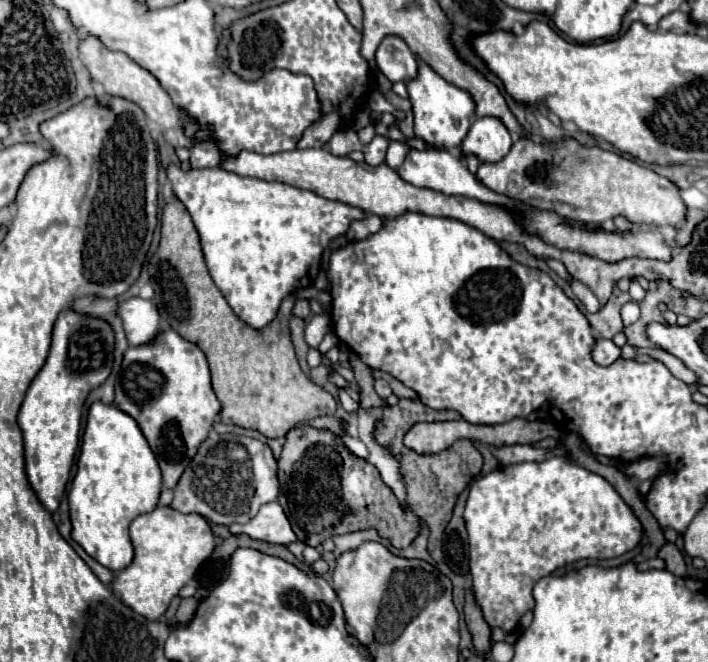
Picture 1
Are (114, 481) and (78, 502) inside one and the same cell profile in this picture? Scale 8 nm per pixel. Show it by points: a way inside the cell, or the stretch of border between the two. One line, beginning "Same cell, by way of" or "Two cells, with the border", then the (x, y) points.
Same cell, by way of (106, 508)

